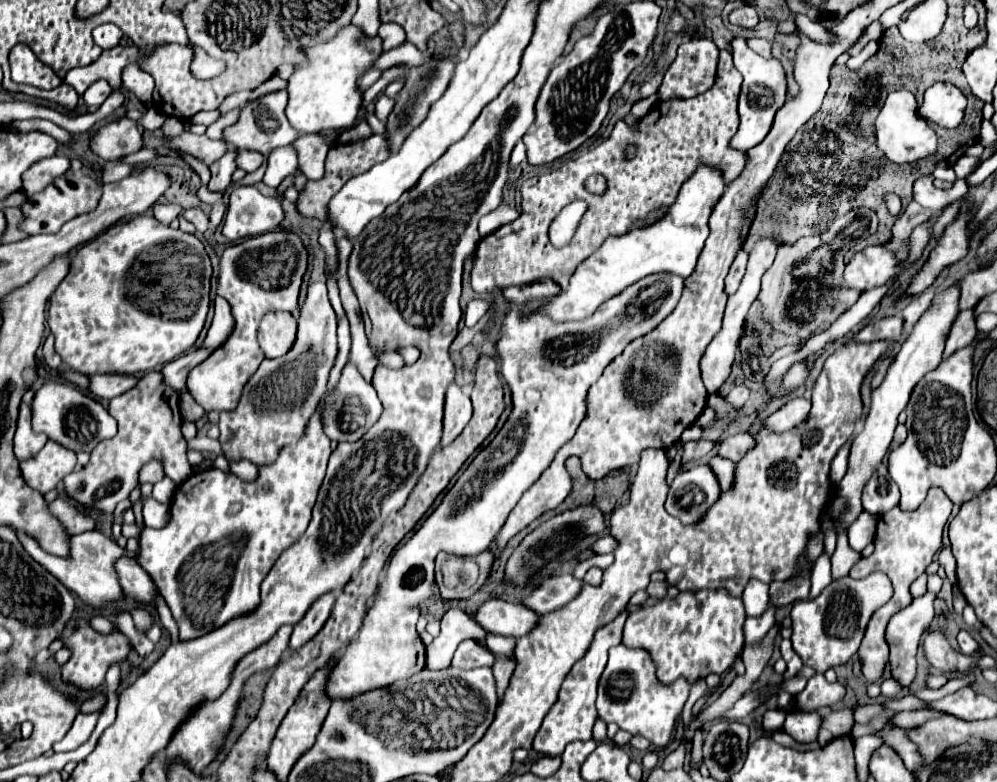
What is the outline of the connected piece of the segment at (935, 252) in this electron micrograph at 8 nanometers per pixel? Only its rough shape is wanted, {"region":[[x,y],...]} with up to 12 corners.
{"region":[[960,213],[946,227],[906,295],[924,293],[944,267],[968,249],[968,223]]}

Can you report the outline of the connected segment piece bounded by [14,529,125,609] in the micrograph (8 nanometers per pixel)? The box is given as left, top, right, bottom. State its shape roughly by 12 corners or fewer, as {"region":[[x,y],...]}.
{"region":[[94,529],[52,557],[18,533],[34,561],[94,609],[122,598],[114,561],[125,548]]}

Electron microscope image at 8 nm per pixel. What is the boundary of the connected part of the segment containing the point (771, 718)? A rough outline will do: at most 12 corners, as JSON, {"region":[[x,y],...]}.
{"region":[[767,710],[762,718],[765,731],[773,733],[783,726],[786,712]]}

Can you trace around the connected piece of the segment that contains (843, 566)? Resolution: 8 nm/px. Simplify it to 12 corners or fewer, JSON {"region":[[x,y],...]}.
{"region":[[847,530],[837,535],[832,555],[832,577],[844,577],[861,559],[847,541]]}

